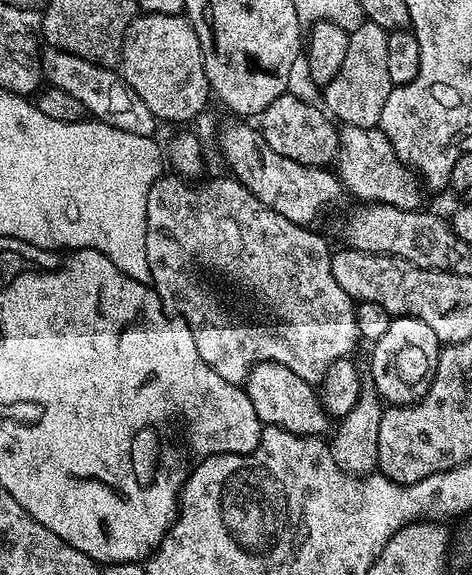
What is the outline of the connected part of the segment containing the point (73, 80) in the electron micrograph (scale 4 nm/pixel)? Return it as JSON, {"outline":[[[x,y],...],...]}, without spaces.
{"outline":[[[47,46],[39,49],[40,74],[51,87],[66,90],[73,98],[82,102],[85,113],[89,117],[101,120],[103,124],[114,126],[118,130],[126,130],[126,134],[142,134],[155,137],[158,121],[150,114],[146,102],[134,94],[134,90],[124,80],[119,71],[103,68],[94,62],[86,62],[86,58],[78,58],[74,54],[66,54],[57,48]]]}

